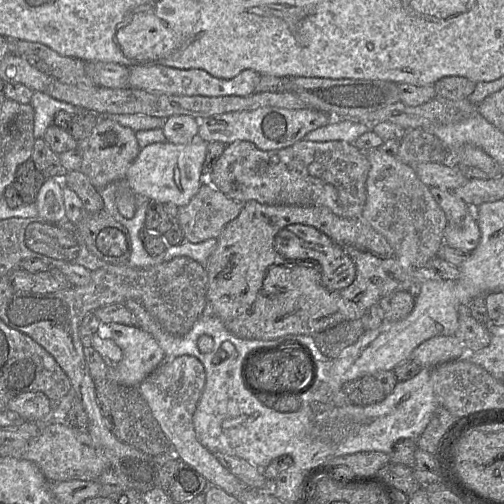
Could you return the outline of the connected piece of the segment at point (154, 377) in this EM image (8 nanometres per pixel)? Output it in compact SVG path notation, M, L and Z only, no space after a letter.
M178 356L163 361L136 388L145 399L151 412L172 447L172 454L198 471L212 486L223 489L230 495L238 495L250 488L230 473L197 439L193 415L202 395L206 381L203 365L195 357Z

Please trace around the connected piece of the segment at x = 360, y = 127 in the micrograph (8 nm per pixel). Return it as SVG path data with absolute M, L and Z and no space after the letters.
M340 120L309 132L303 139L316 142L338 140L354 143L359 136L369 130L372 130L372 127L364 123Z

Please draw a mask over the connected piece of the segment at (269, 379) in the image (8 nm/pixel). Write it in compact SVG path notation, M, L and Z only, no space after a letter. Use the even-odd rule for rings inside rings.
M296 350L266 352L249 359L247 378L261 392L297 392L309 386L312 367Z

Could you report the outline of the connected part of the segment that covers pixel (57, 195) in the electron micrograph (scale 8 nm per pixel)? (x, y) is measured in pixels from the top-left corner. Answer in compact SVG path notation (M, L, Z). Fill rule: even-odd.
M51 177L45 180L36 199L38 216L50 221L66 220L63 186L60 179Z

